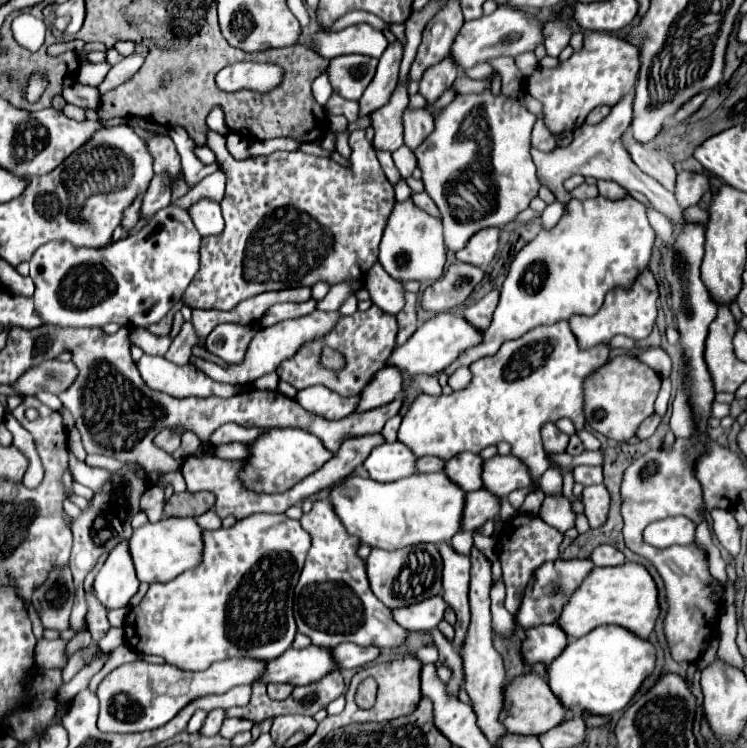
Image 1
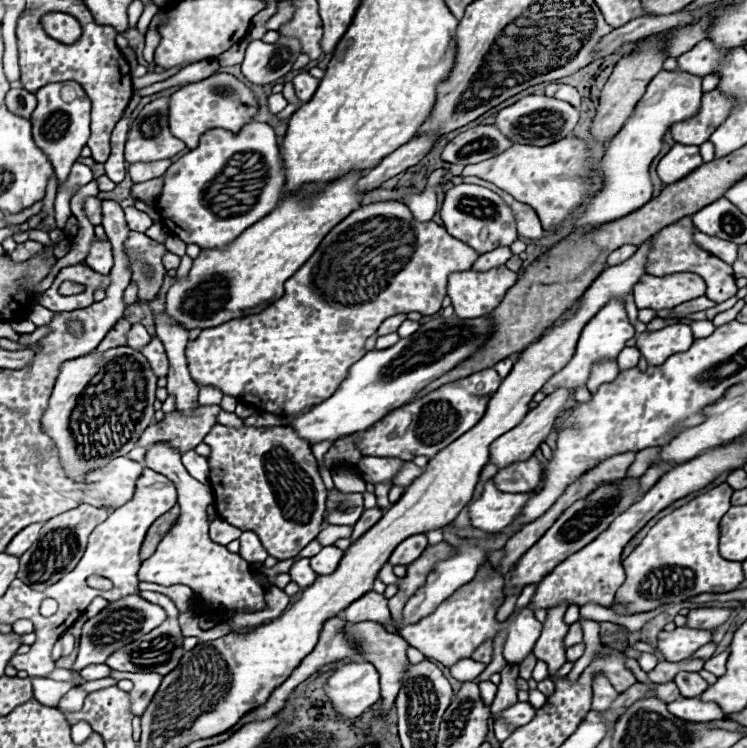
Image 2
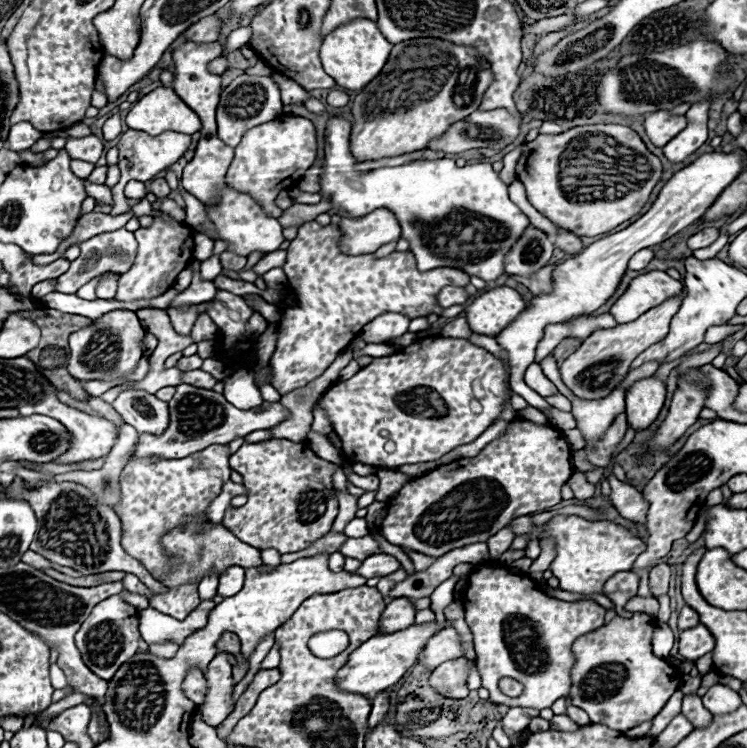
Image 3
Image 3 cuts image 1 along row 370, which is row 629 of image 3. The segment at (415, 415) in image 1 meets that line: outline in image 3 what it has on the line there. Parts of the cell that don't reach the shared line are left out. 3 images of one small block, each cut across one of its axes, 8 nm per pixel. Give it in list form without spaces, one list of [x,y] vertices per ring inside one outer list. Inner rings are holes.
[[[490,562],[480,564],[478,570],[474,570],[468,578],[468,588],[464,594],[464,606],[466,606],[466,622],[476,638],[476,666],[482,676],[482,686],[488,688],[490,700],[494,704],[506,704],[506,706],[524,706],[524,708],[550,708],[558,698],[566,698],[570,692],[570,668],[574,664],[572,656],[572,644],[576,638],[584,636],[586,632],[592,632],[604,624],[604,608],[596,604],[594,600],[580,600],[580,602],[564,602],[546,596],[542,590],[536,588],[536,584],[526,578],[512,574],[508,566]],[[502,678],[514,678],[524,684],[524,694],[518,698],[508,698],[500,692],[498,682]]]

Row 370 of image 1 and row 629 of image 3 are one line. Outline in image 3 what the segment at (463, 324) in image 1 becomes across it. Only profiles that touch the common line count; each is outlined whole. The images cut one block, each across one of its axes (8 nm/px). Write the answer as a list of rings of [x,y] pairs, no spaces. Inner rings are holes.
[[[432,622],[426,626],[414,624],[410,628],[392,632],[392,634],[384,634],[384,636],[372,636],[370,640],[360,644],[348,656],[346,664],[340,668],[338,676],[334,678],[334,680],[338,680],[338,688],[342,688],[342,692],[358,692],[358,694],[366,696],[368,700],[374,700],[374,696],[378,692],[384,692],[386,688],[394,686],[406,674],[406,670],[416,662],[422,648],[426,646],[426,640],[438,630],[442,630],[438,626],[438,622]]]

